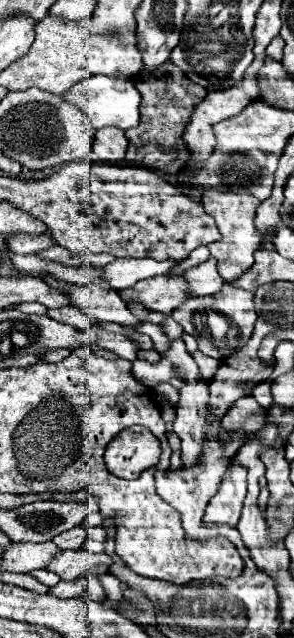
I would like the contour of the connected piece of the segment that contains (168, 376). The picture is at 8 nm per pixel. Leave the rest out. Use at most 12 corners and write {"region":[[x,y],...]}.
{"region":[[171,339],[159,363],[133,361],[151,389],[197,384],[198,365],[183,339]]}

